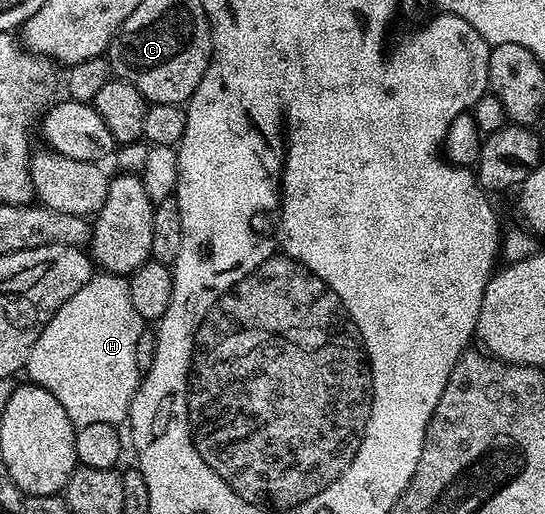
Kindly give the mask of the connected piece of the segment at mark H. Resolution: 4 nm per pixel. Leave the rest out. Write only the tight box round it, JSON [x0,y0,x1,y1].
[24,273,144,428]

